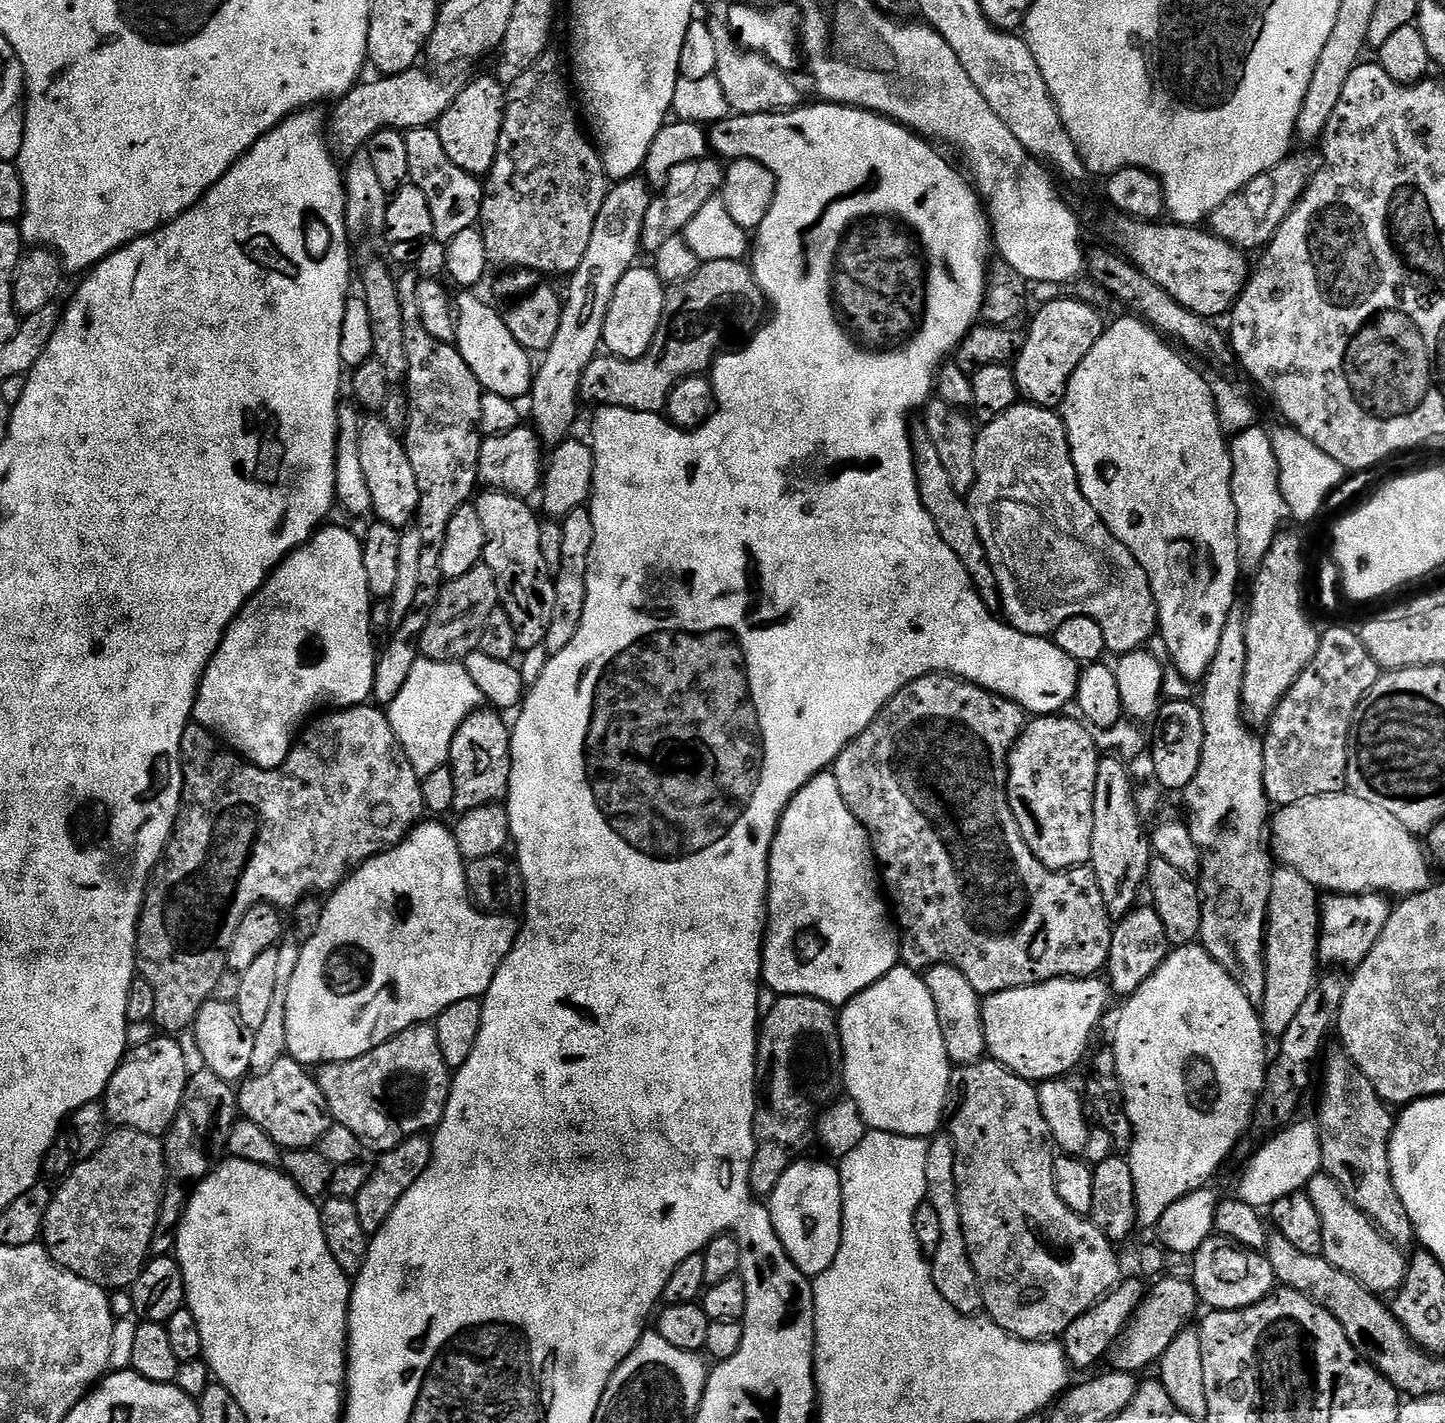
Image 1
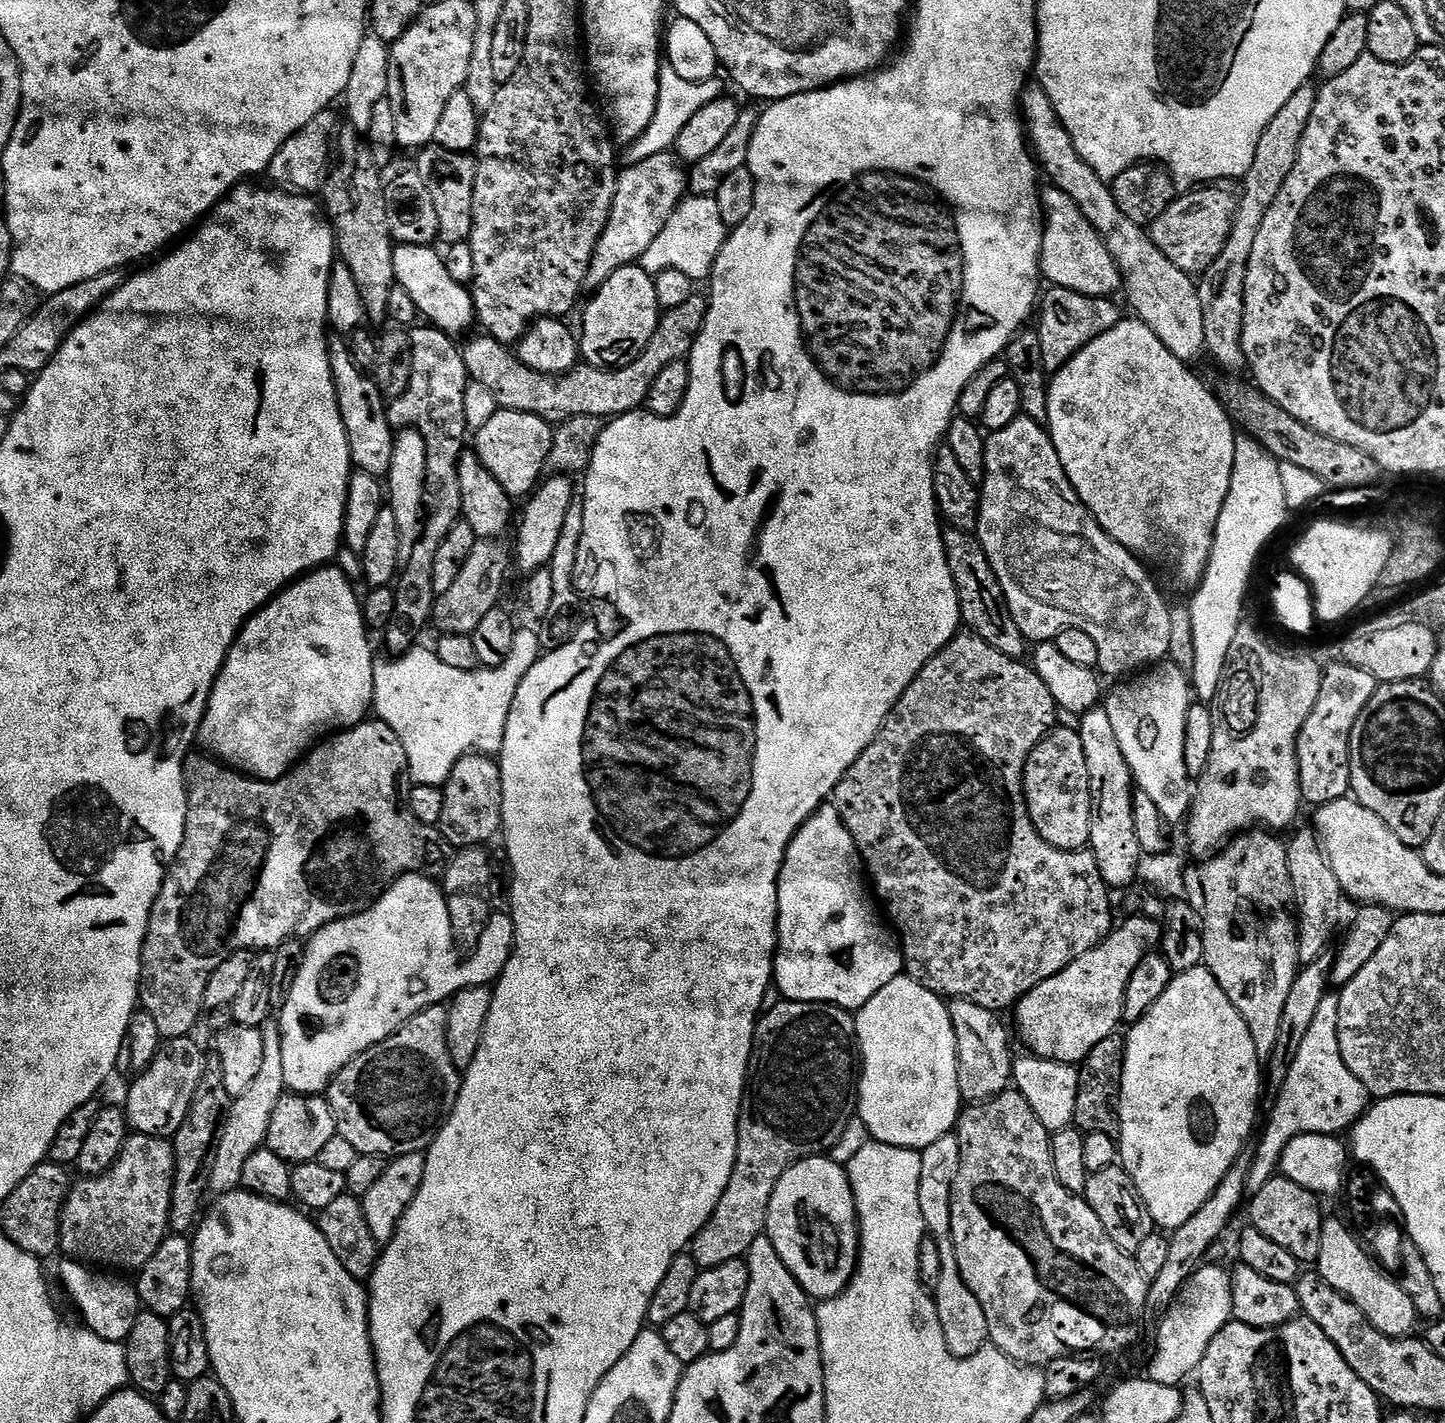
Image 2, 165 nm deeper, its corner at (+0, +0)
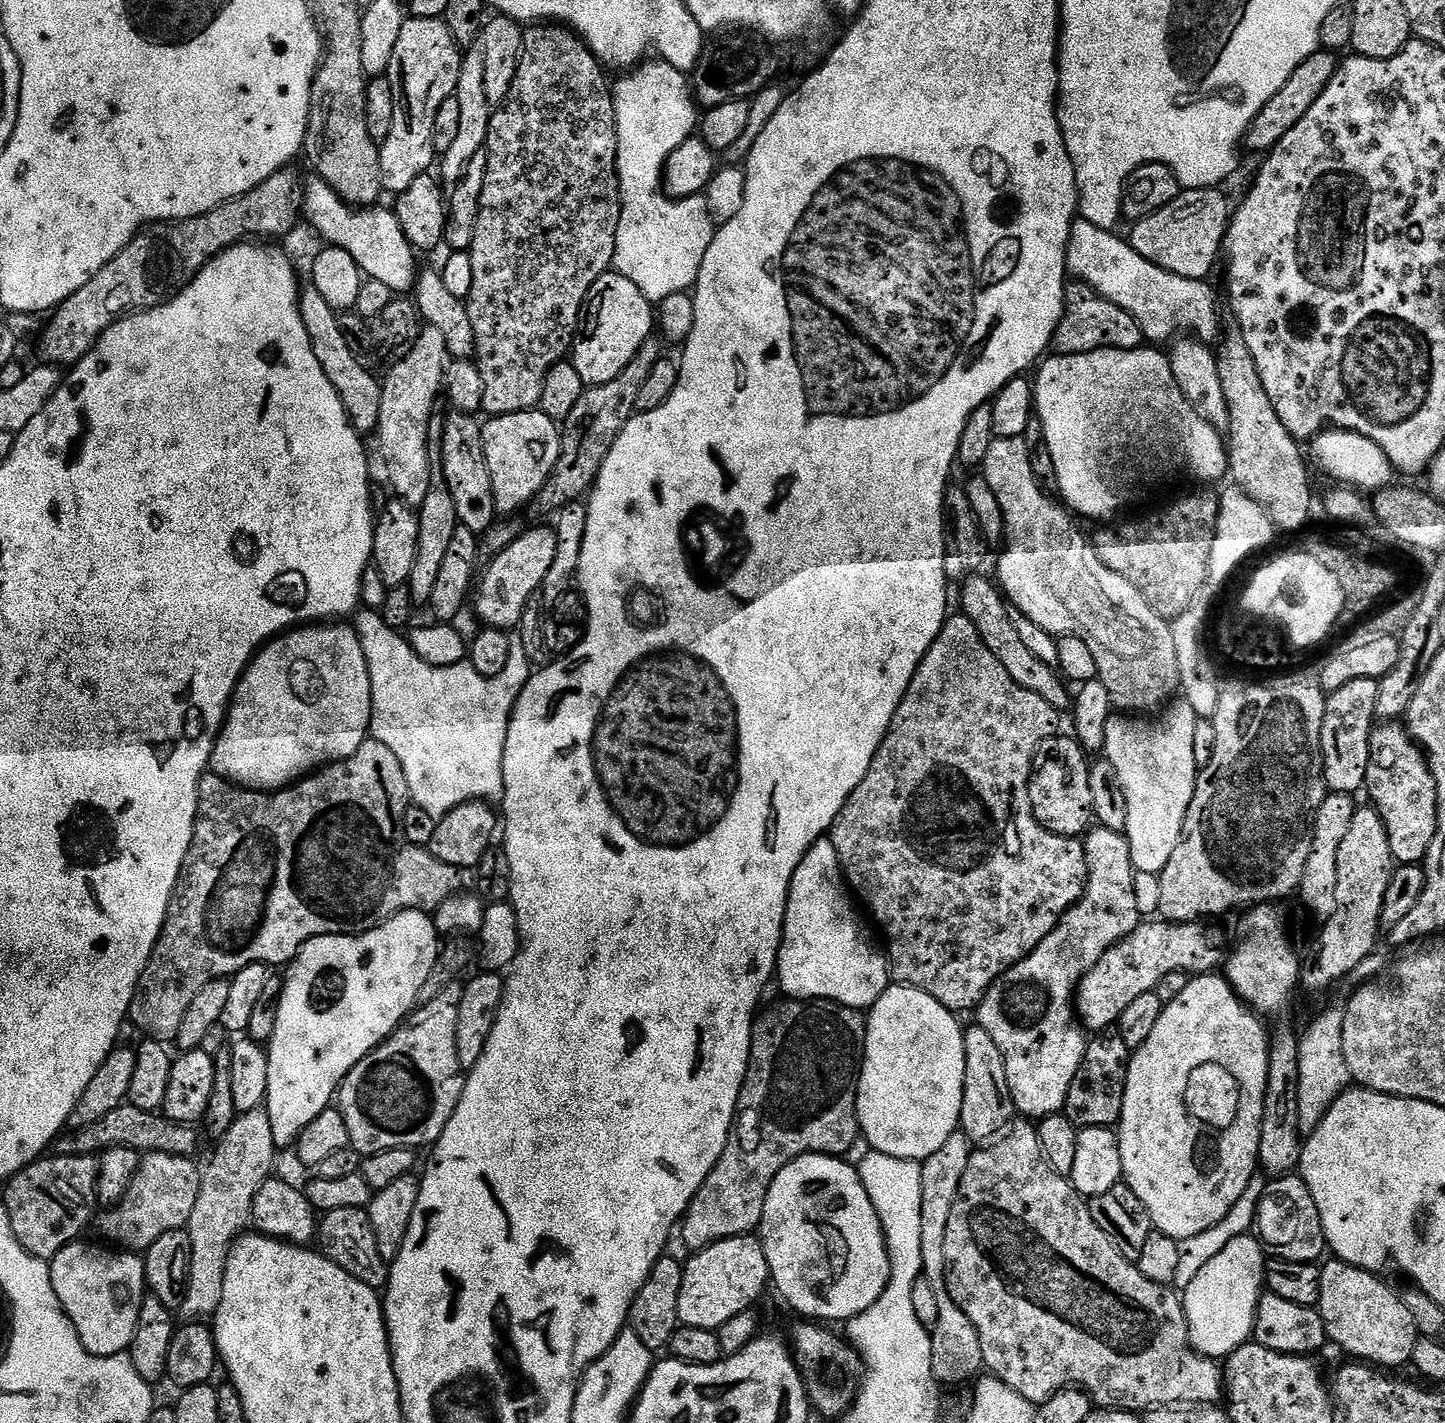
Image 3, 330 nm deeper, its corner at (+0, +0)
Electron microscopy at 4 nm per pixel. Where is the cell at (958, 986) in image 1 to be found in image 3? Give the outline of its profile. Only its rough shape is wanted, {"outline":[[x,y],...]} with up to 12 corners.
{"outline":[[964,1028],[959,1131],[999,1137],[1014,1120],[1006,1062],[994,1038]]}

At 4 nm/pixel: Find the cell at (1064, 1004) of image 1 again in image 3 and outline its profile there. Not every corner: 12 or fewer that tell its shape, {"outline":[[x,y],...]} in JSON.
{"outline":[[1141,922],[1080,979],[1089,1033],[1166,974],[1215,973],[1230,940],[1215,923]]}

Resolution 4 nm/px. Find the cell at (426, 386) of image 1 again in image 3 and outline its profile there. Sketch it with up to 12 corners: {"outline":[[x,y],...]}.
{"outline":[[444,416],[430,418],[430,494],[408,588],[424,606],[460,519],[444,481]]}

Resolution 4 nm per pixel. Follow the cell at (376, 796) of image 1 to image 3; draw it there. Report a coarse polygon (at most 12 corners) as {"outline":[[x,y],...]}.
{"outline":[[371,738],[275,792],[221,776],[128,1011],[475,889],[400,829]]}

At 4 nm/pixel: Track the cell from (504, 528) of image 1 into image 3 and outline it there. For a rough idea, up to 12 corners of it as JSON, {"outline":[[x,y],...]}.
{"outline":[[473,413],[444,416],[444,481],[459,527],[498,520],[484,429]]}

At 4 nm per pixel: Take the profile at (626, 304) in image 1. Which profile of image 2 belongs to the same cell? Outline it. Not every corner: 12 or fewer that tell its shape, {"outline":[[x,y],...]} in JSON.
{"outline":[[639,263],[591,293],[583,363],[609,372],[646,350],[662,310]]}

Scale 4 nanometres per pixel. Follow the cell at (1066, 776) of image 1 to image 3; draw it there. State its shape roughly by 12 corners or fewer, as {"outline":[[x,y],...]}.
{"outline":[[1071,735],[1043,740],[1028,789],[1043,828],[1093,827],[1089,757]]}

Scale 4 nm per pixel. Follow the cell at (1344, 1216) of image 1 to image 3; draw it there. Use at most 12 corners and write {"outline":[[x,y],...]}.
{"outline":[[1345,1260],[1320,1268],[1333,1345],[1396,1370],[1418,1333],[1401,1293]]}

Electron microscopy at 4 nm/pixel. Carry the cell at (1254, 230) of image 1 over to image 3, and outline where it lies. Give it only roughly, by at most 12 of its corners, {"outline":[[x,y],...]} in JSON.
{"outline":[[1182,190],[1135,221],[1134,250],[1170,274],[1208,280],[1230,204]]}

